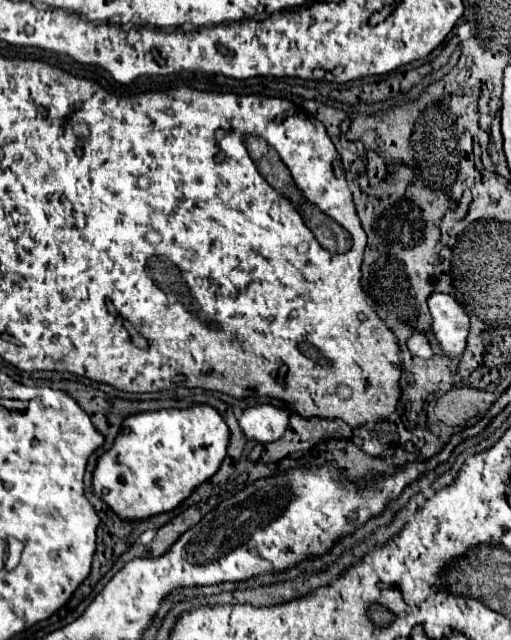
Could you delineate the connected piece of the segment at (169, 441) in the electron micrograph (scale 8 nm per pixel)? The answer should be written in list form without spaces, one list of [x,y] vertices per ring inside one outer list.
[[[193,404],[191,408],[183,410],[161,408],[137,412],[123,420],[123,428],[115,438],[113,448],[97,460],[97,468],[93,472],[93,490],[123,520],[143,520],[161,512],[169,512],[219,470],[223,458],[227,456],[227,446],[229,428],[225,424],[225,418],[209,404]]]

